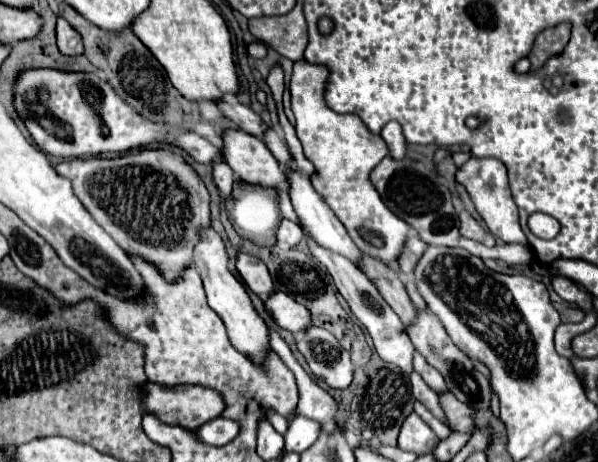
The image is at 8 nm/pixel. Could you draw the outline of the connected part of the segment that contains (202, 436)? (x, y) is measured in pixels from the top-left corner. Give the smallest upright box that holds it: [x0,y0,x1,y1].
[195,418,239,446]

